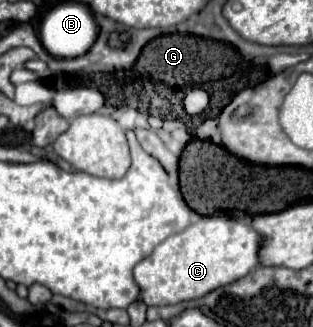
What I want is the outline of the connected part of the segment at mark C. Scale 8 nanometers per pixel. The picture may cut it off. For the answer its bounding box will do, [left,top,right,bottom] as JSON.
[133,216,259,306]

